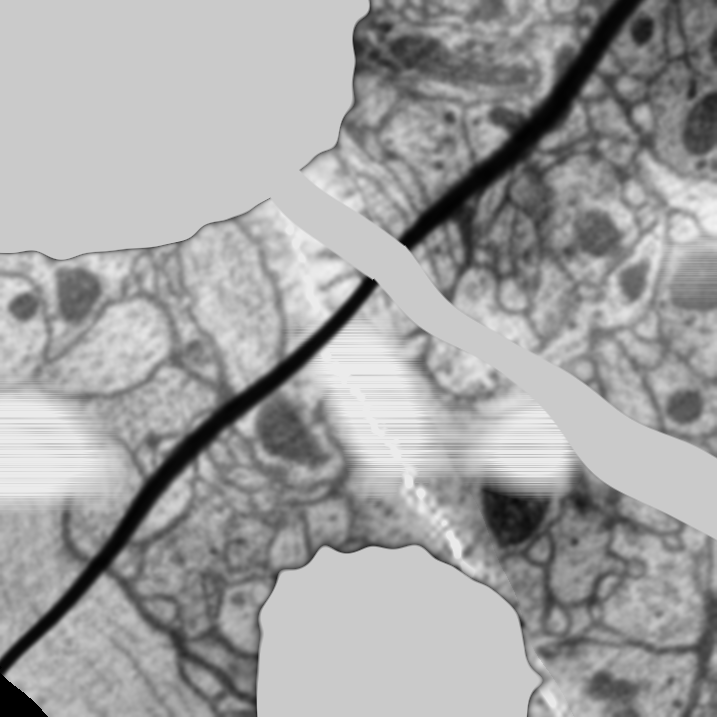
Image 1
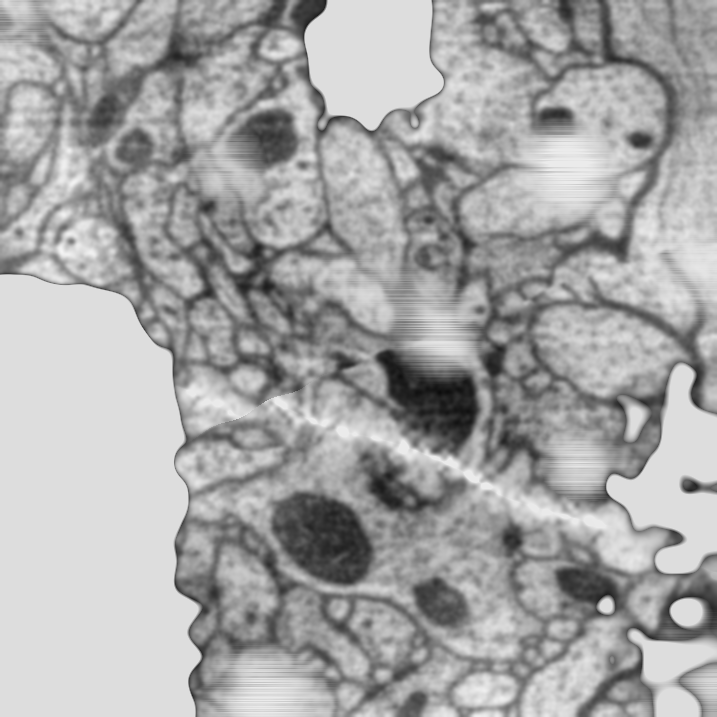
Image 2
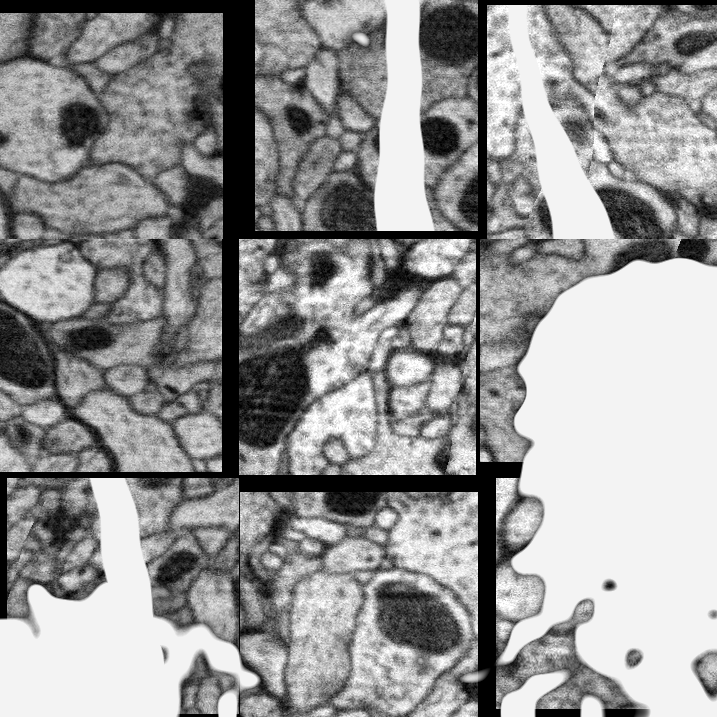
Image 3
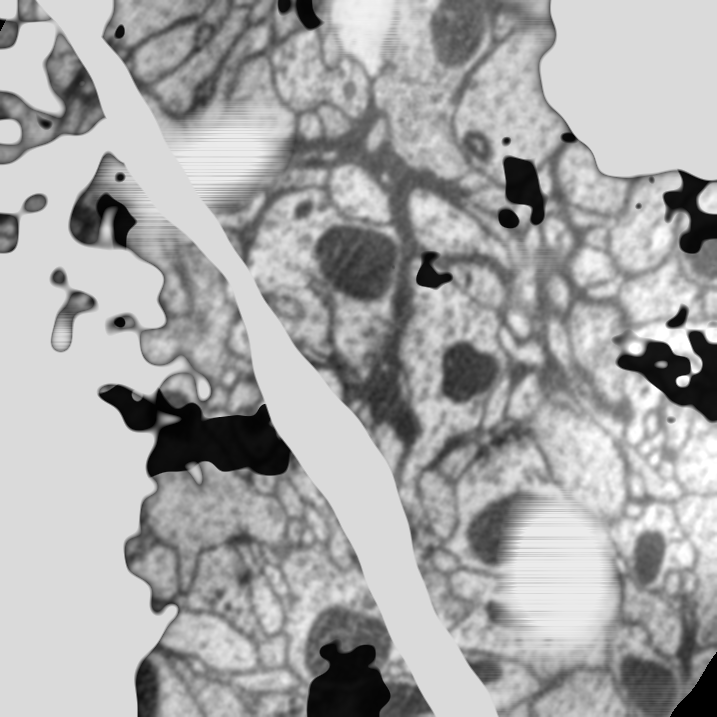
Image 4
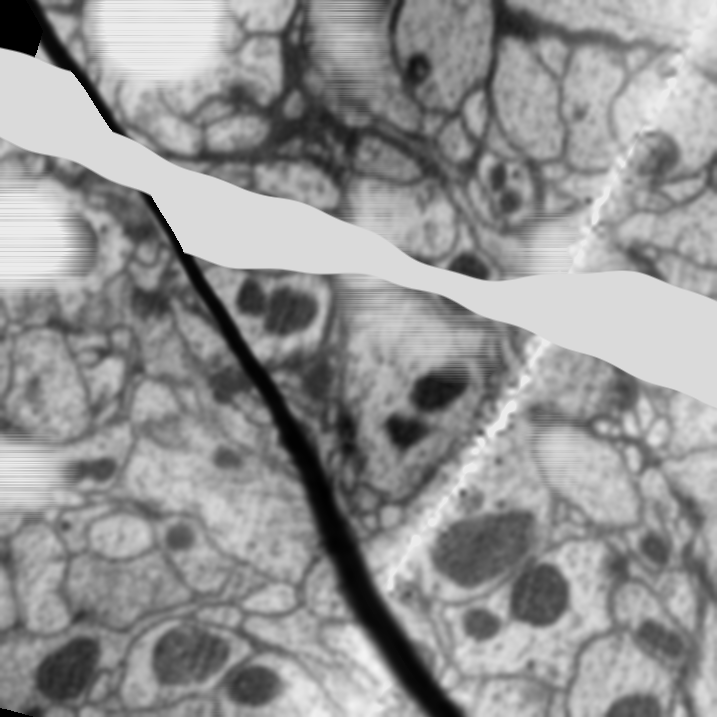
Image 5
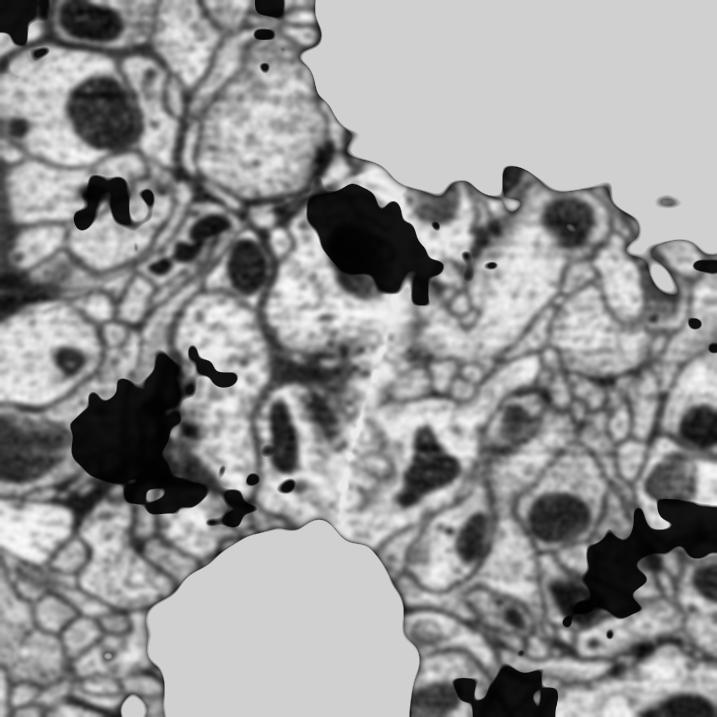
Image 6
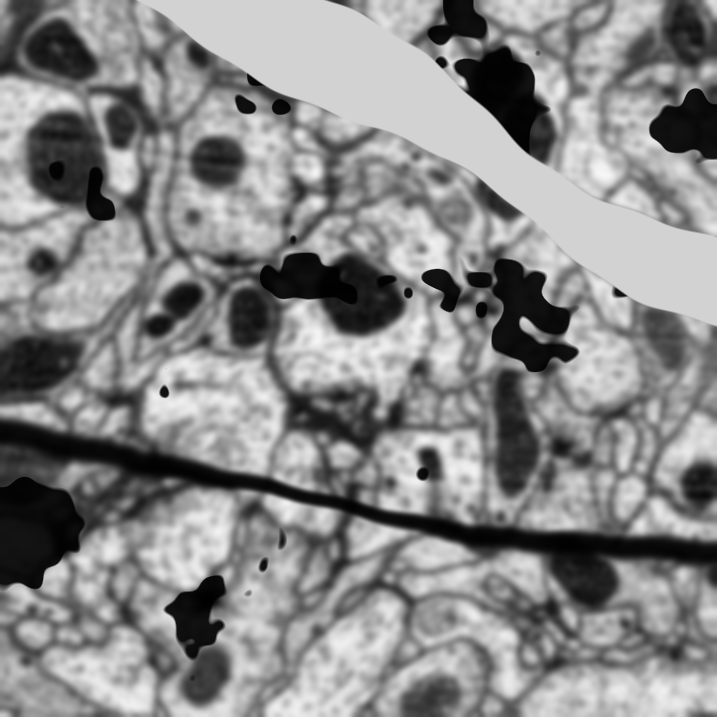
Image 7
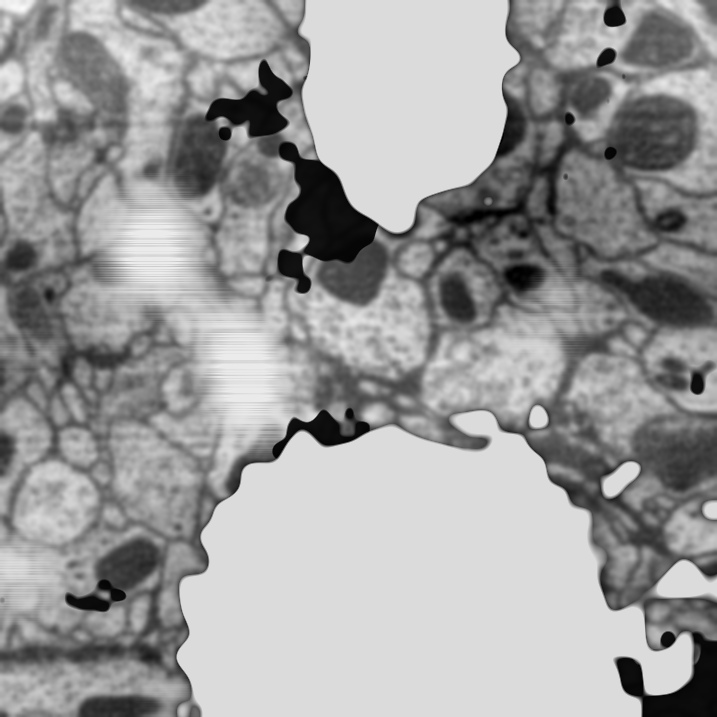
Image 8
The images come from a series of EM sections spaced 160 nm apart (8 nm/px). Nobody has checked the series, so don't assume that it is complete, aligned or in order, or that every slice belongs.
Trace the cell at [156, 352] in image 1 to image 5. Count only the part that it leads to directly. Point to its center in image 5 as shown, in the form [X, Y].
[595, 72]

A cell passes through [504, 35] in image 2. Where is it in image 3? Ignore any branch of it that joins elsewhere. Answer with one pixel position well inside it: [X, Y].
[126, 56]

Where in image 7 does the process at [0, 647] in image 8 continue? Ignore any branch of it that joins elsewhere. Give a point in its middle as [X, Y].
[685, 579]

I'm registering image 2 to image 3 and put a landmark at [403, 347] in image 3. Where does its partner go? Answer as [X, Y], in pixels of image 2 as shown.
[251, 364]

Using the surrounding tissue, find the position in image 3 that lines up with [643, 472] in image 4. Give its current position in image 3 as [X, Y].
[297, 541]

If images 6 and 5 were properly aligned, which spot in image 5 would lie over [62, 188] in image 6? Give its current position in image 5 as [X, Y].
[593, 77]

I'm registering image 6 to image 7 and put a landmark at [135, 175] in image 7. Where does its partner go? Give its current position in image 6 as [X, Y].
[165, 123]

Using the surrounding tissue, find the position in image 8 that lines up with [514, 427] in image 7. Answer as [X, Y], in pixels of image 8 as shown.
[187, 381]

